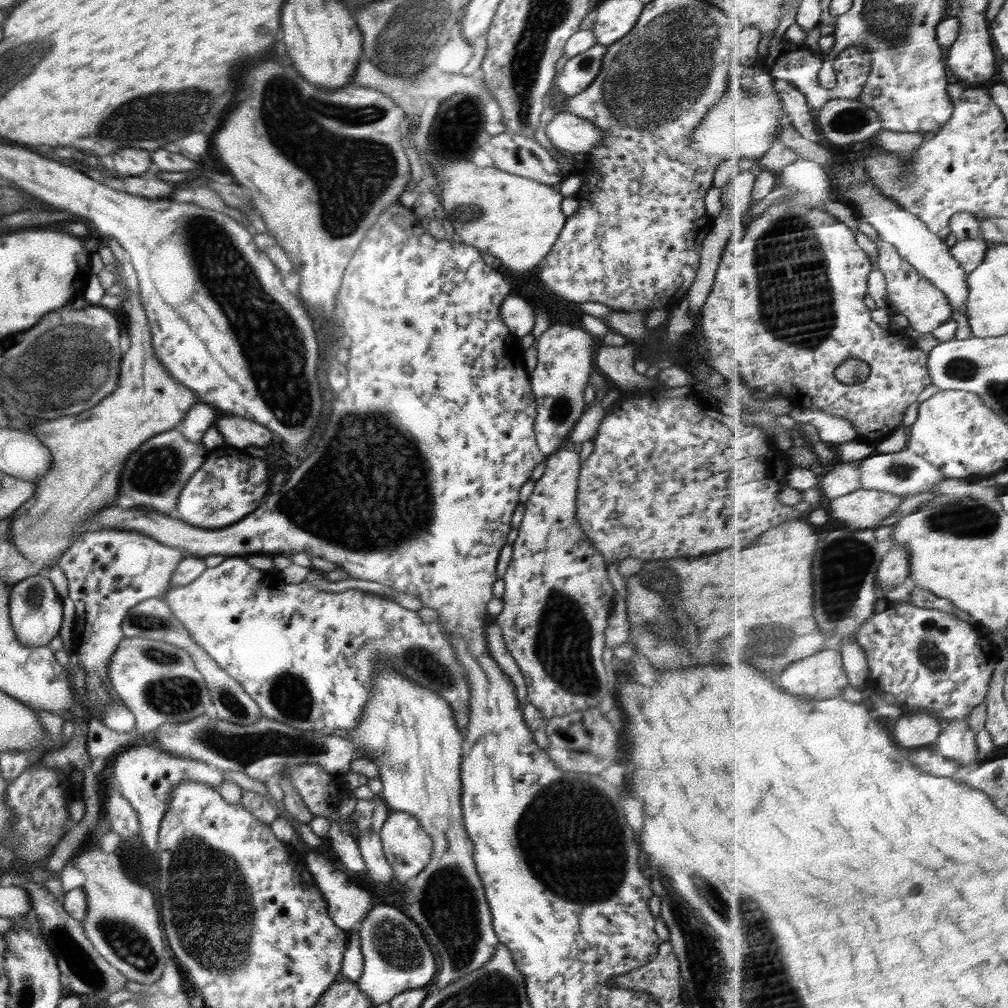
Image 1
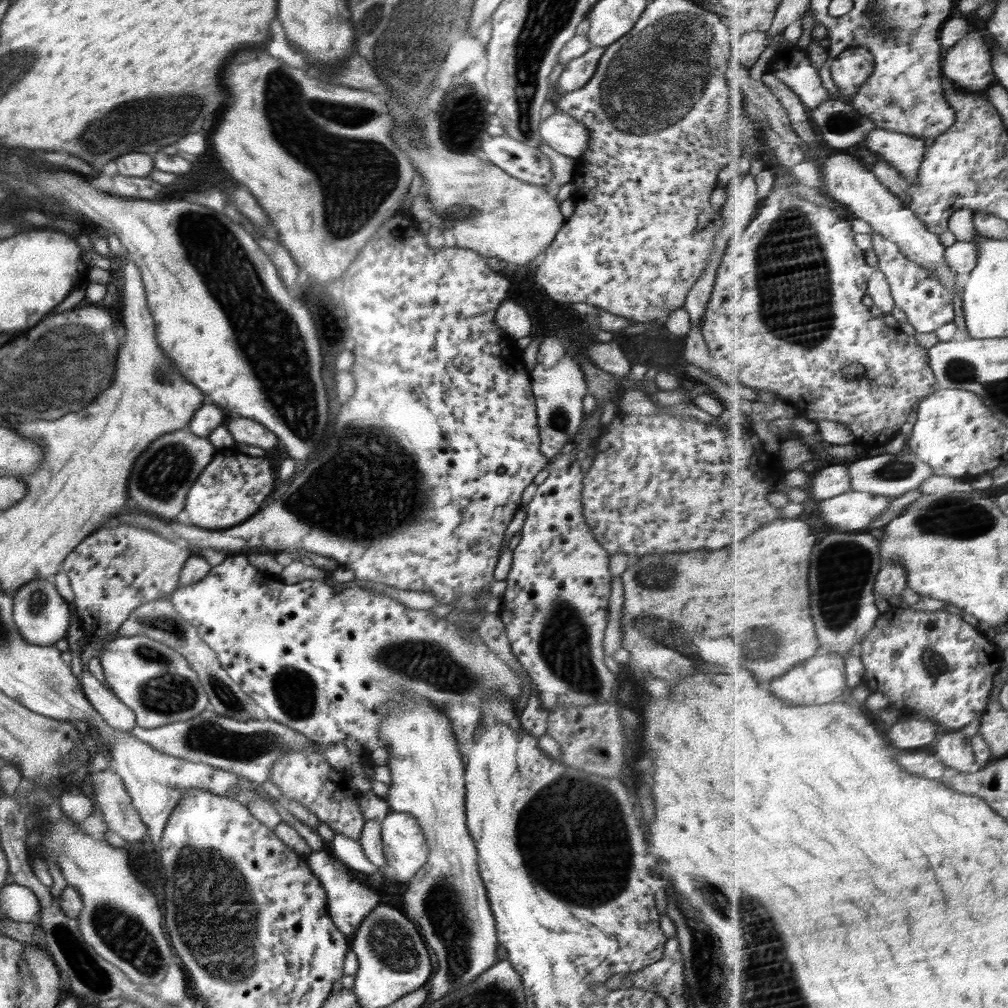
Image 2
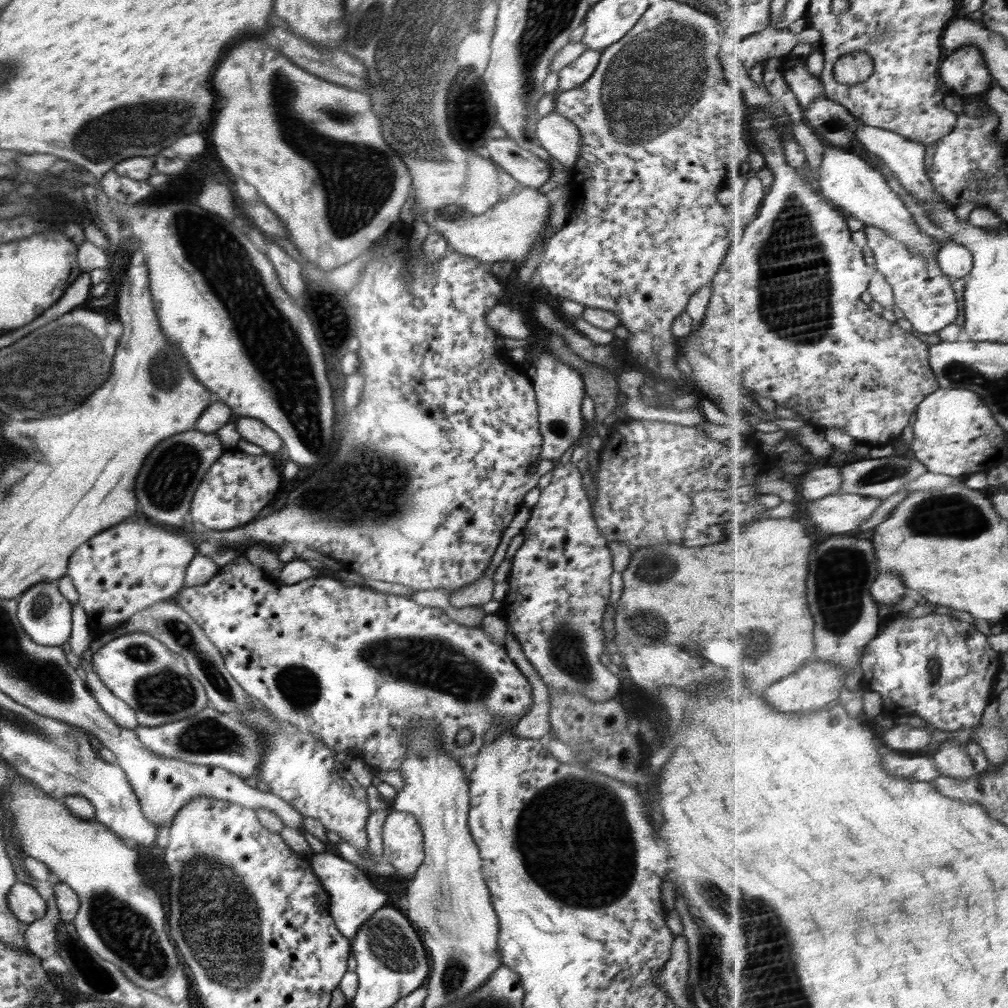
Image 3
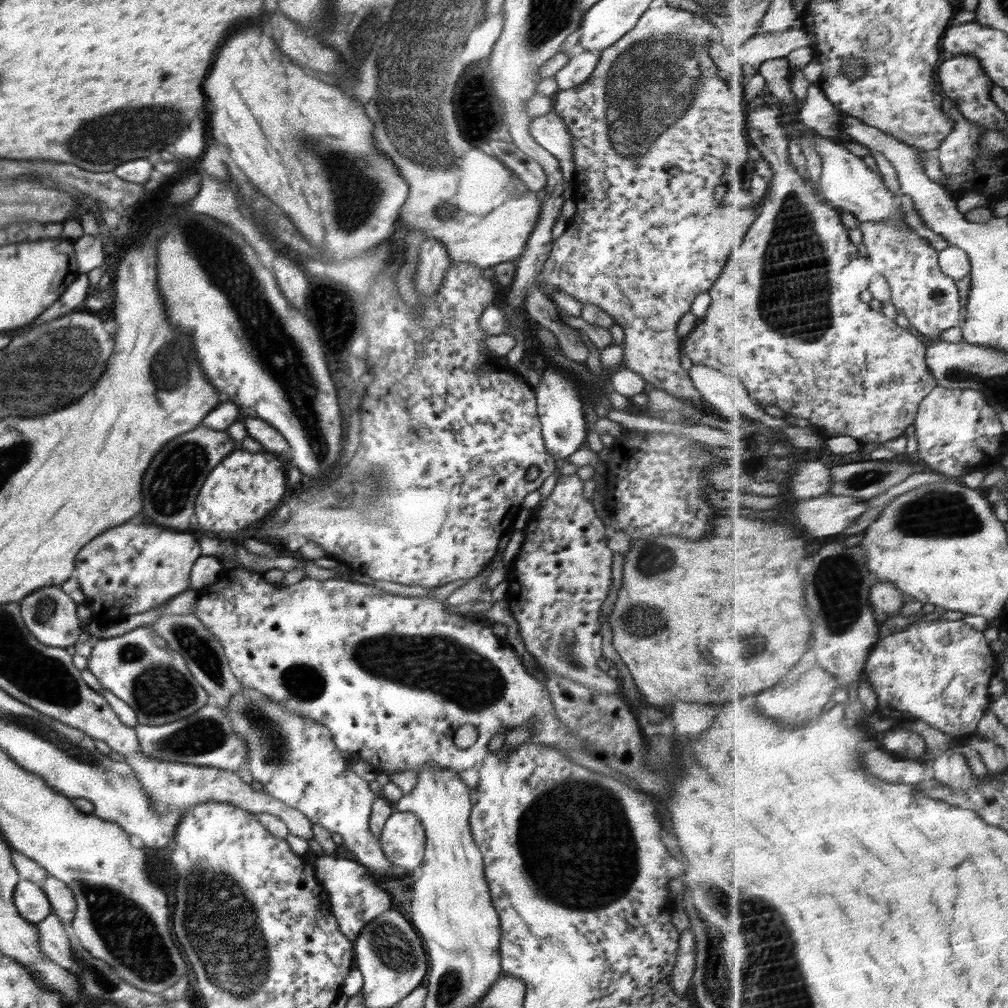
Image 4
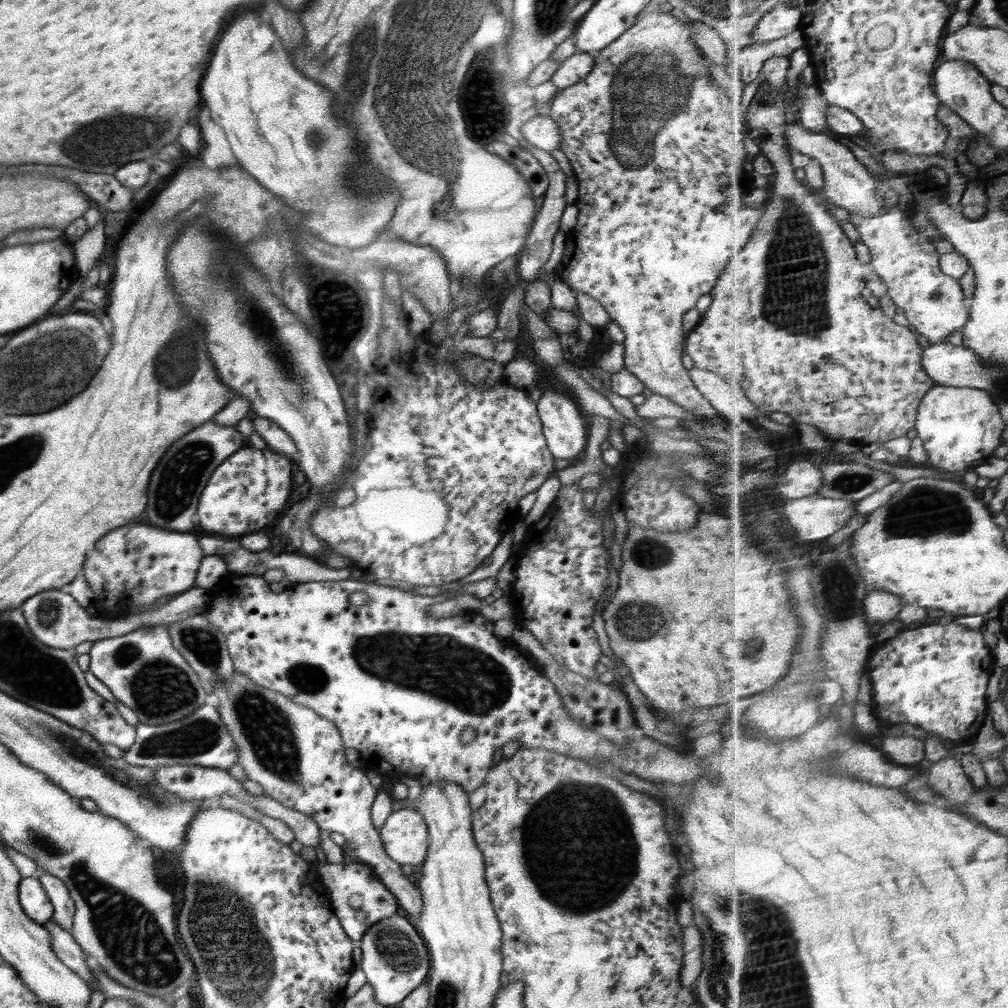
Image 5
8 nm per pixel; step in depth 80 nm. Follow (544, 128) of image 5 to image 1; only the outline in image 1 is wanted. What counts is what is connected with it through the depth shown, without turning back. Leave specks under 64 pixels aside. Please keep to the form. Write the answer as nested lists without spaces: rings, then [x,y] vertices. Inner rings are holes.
[[[570,112],[554,114],[544,127],[552,145],[564,153],[589,153],[604,140],[600,128]]]

